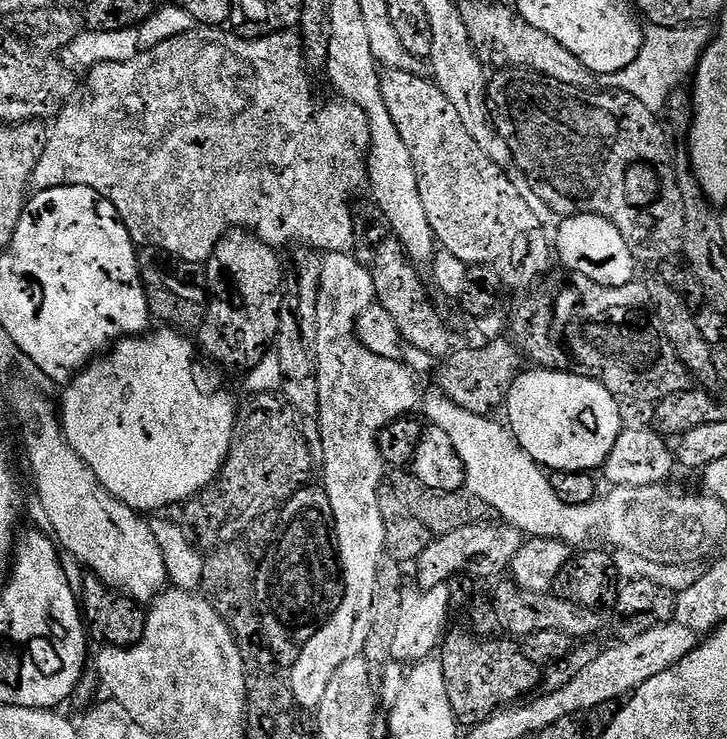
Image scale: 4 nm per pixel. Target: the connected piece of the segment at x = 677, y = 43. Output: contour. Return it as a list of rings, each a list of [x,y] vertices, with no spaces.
[[[647,25],[641,35],[641,44],[636,57],[629,62],[622,71],[614,72],[610,76],[599,77],[598,82],[603,89],[620,90],[632,94],[643,105],[653,112],[663,113],[663,108],[670,98],[670,90],[679,80],[680,70],[688,66],[688,60],[697,61],[710,38],[700,26],[681,26],[670,28],[664,25]]]

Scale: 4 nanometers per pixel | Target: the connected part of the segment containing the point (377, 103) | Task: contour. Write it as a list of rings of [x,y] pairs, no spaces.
[[[353,22],[349,28],[342,26],[331,25],[330,34],[328,36],[328,80],[334,87],[340,91],[340,96],[344,100],[349,100],[356,108],[361,108],[364,111],[364,116],[368,119],[368,150],[366,149],[366,184],[369,188],[372,187],[372,196],[376,199],[378,207],[384,211],[386,219],[392,223],[391,230],[396,239],[402,245],[403,251],[409,257],[424,260],[428,256],[428,247],[434,244],[434,237],[426,212],[420,212],[420,204],[422,198],[416,200],[416,196],[412,196],[412,176],[416,173],[412,166],[412,159],[406,150],[406,146],[402,142],[402,138],[398,134],[398,130],[392,127],[392,119],[386,110],[386,102],[382,98],[382,90],[380,89],[381,71],[378,68],[378,61],[375,54],[372,52],[372,43],[370,38],[366,38],[360,22]]]

